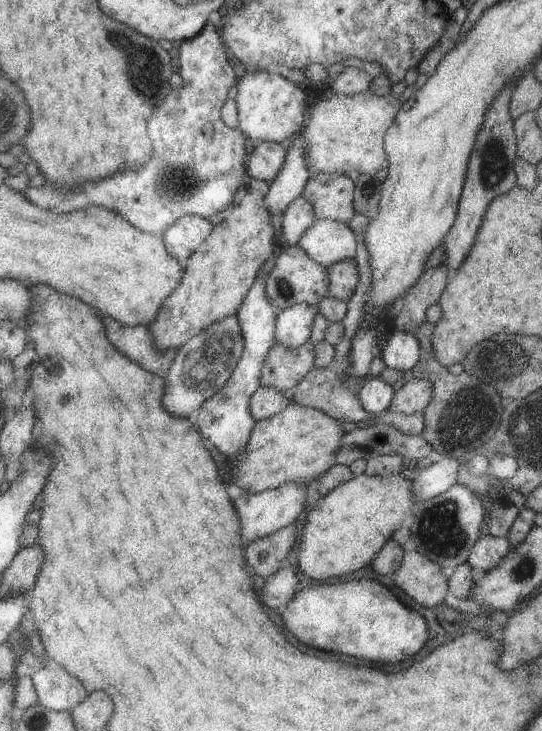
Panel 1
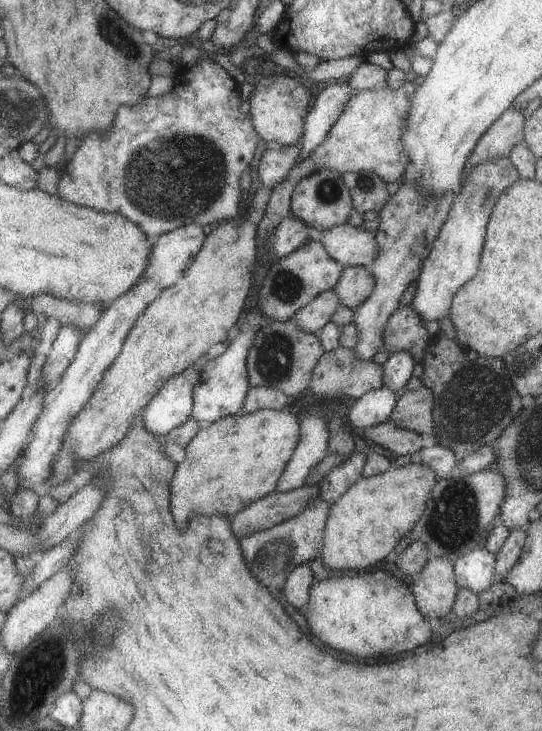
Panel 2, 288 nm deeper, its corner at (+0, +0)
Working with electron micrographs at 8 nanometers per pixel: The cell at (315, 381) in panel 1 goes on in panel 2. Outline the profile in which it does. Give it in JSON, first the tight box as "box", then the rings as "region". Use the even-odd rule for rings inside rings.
{"box":[361,420,421,458],"region":[[[389,420],[383,422],[383,424],[377,424],[373,428],[367,428],[361,434],[371,444],[375,442],[375,444],[391,450],[395,458],[399,458],[401,454],[415,456],[421,450],[421,434],[405,430],[405,428],[399,428],[397,424],[393,424]]]}

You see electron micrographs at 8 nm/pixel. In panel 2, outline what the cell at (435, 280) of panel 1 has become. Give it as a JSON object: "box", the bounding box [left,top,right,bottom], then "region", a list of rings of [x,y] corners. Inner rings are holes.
{"box":[383,304,431,364],"region":[[[413,304],[401,306],[389,316],[383,332],[383,342],[383,352],[409,352],[415,364],[423,358],[431,338],[427,336],[425,324],[421,316],[417,316]]]}

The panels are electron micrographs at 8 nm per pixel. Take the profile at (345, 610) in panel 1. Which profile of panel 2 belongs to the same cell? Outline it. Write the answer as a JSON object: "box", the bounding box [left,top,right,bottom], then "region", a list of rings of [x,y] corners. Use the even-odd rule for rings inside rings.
{"box":[281,564,433,658],"region":[[[301,564],[285,578],[281,594],[293,608],[301,608],[307,602],[305,622],[309,632],[321,644],[353,656],[387,658],[411,652],[431,638],[433,620],[419,612],[407,582],[395,580],[381,570],[357,570],[353,576],[337,576],[317,582],[311,576],[309,564]]]}

